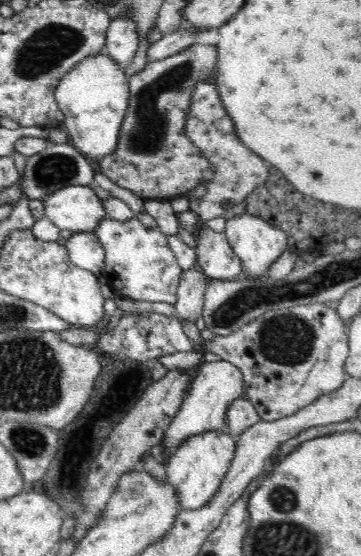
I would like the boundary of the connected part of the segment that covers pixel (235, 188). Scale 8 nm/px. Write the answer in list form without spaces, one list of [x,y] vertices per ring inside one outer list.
[[[198,82],[191,97],[190,109],[185,123],[185,135],[191,140],[211,164],[213,178],[201,183],[206,188],[206,194],[201,199],[190,200],[190,211],[199,218],[199,225],[205,225],[213,218],[223,218],[223,202],[230,200],[239,204],[246,200],[253,188],[263,186],[269,178],[270,164],[255,154],[236,133],[235,123],[223,108],[219,100],[219,91],[214,83]]]

